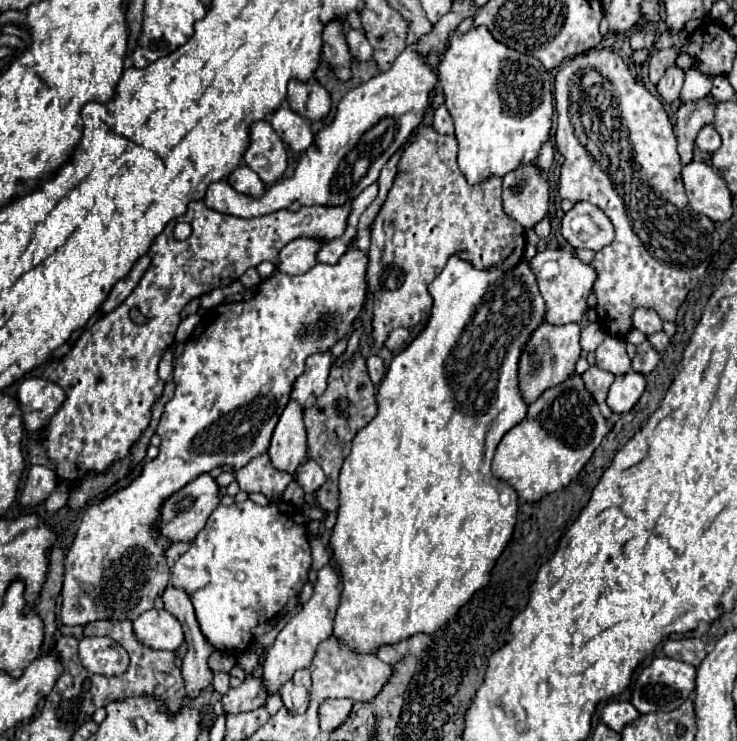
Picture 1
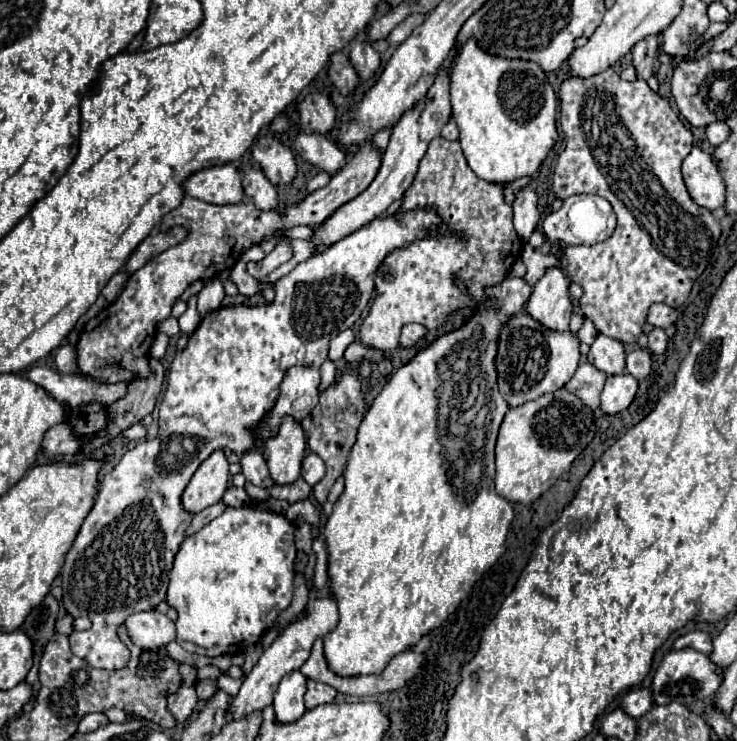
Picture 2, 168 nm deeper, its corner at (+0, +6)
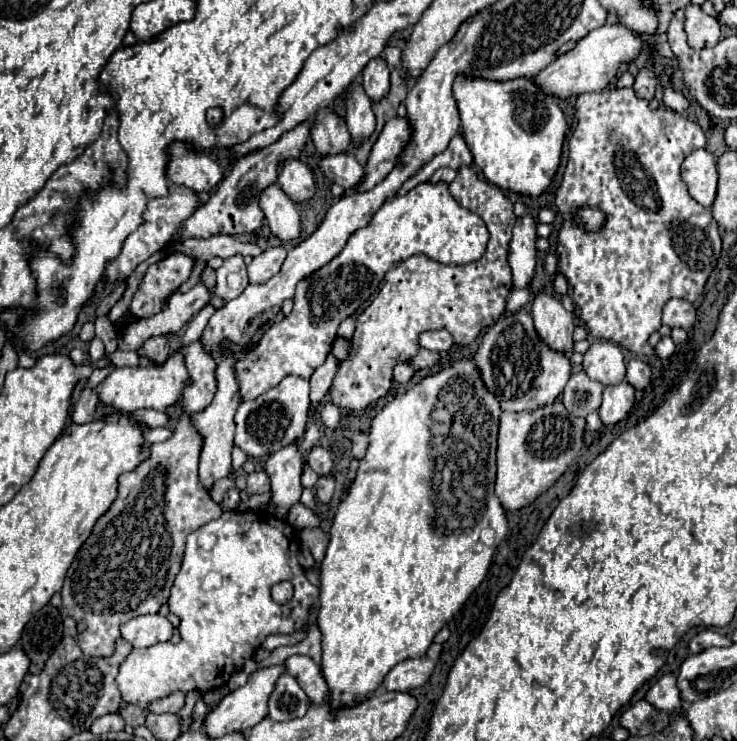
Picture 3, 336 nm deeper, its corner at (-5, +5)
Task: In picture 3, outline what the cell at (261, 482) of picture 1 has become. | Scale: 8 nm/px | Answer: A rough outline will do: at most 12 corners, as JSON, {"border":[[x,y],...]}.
{"border":[[266,470],[248,474],[248,494],[264,494],[270,490]]}

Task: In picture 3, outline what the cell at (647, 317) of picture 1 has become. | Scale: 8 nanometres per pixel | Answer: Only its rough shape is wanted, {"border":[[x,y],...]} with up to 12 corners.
{"border":[[668,300],[662,324],[690,330],[696,308],[686,300]]}

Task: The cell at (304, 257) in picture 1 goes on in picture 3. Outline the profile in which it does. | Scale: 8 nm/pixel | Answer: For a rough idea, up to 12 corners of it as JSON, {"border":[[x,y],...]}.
{"border":[[284,246],[264,250],[248,264],[250,282],[262,284],[280,272]]}

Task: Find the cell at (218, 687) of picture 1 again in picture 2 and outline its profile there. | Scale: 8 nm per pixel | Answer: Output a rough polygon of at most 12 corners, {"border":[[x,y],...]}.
{"border":[[203,680],[196,683],[201,709],[216,692],[216,682]]}

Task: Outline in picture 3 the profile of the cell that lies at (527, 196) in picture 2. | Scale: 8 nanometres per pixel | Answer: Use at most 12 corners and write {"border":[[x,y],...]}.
{"border":[[518,218],[510,242],[516,288],[536,270],[536,220]]}

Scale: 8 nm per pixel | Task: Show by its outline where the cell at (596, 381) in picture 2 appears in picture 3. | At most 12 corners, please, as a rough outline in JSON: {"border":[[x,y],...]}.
{"border":[[576,372],[562,392],[574,416],[600,408],[604,386]]}

